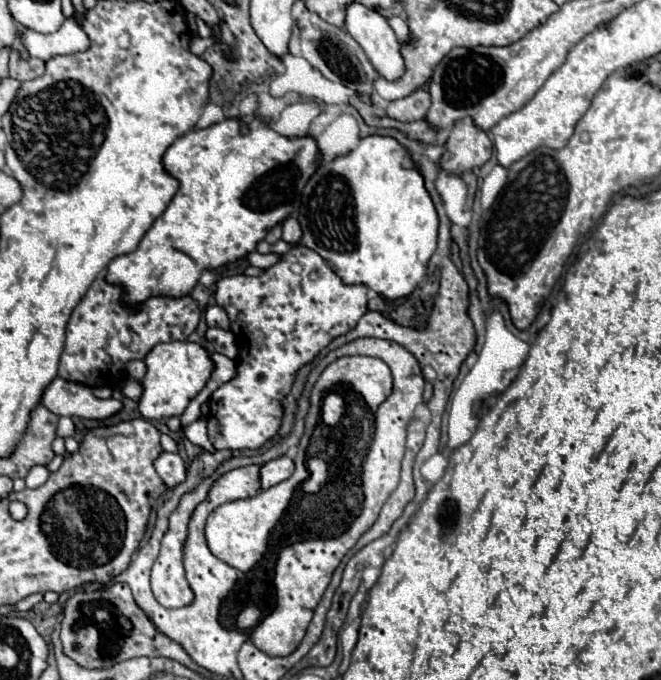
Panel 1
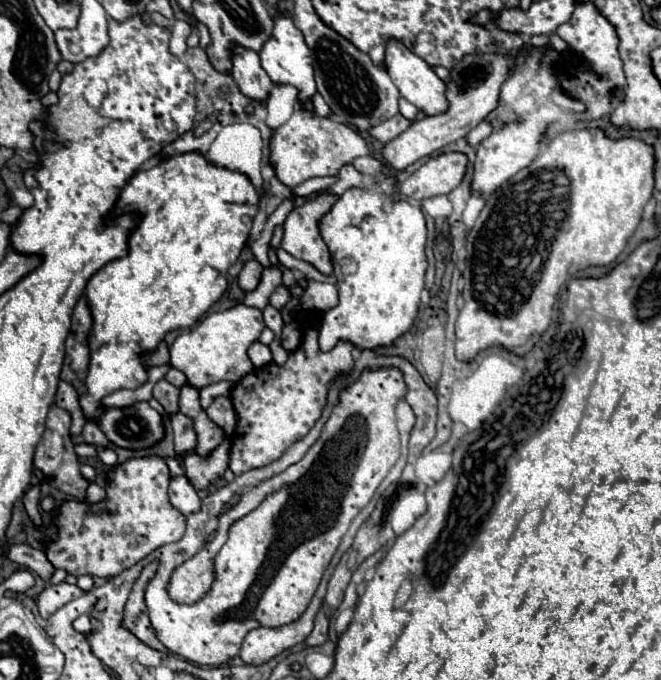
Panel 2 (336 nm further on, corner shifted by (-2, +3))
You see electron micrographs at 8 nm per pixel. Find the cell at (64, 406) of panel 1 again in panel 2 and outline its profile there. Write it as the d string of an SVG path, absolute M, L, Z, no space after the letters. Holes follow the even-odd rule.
M146 401L124 409L106 409L100 429L116 445L124 449L148 449L164 439L162 415Z

